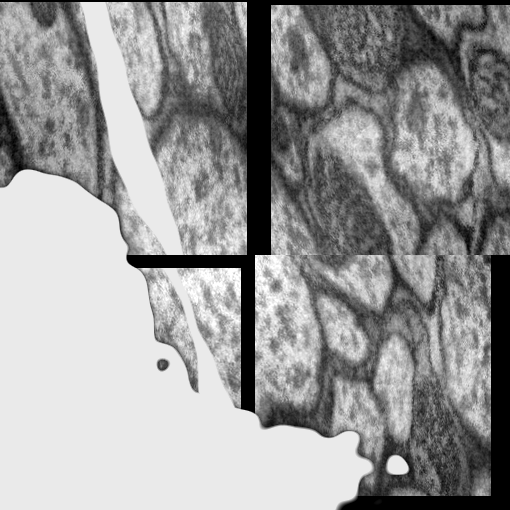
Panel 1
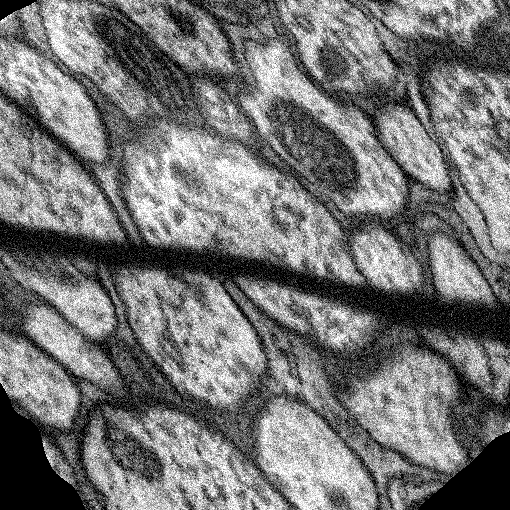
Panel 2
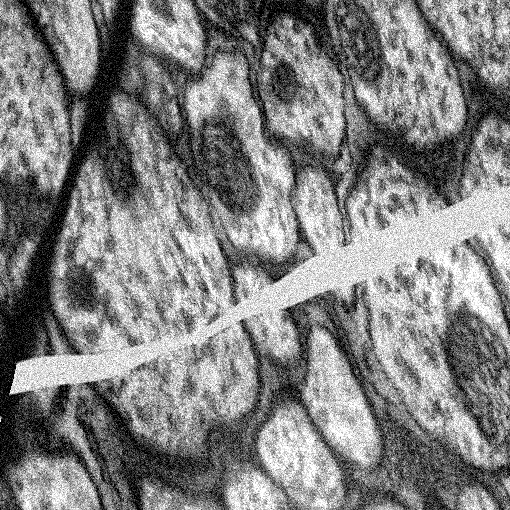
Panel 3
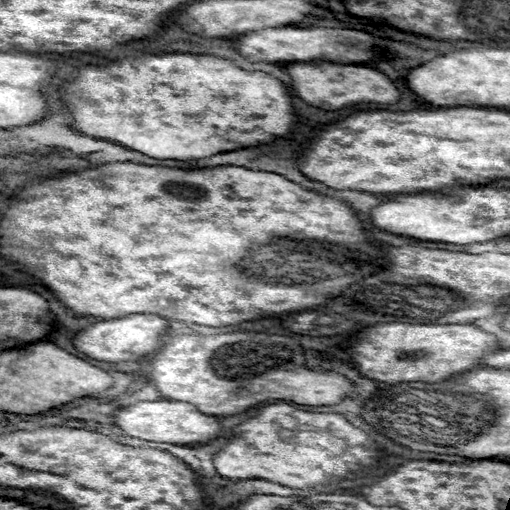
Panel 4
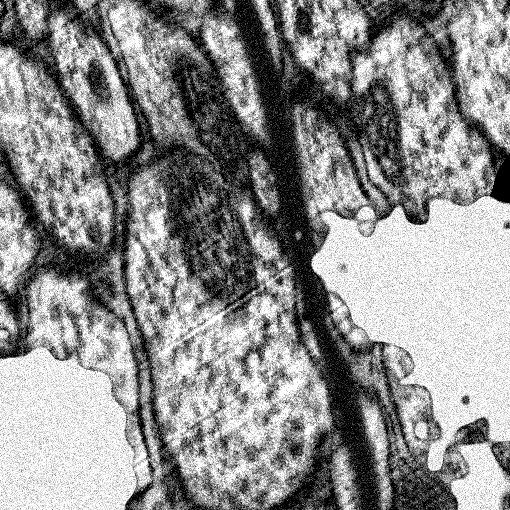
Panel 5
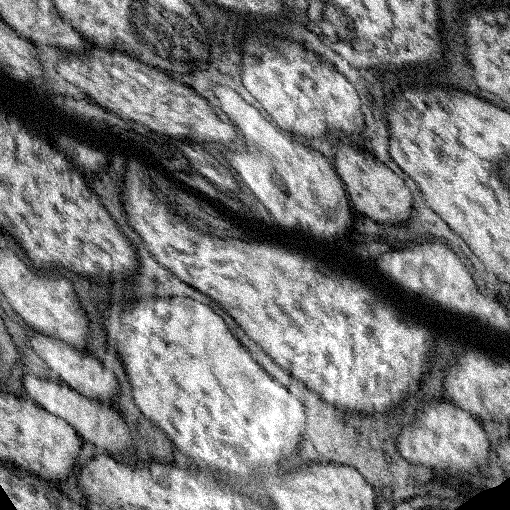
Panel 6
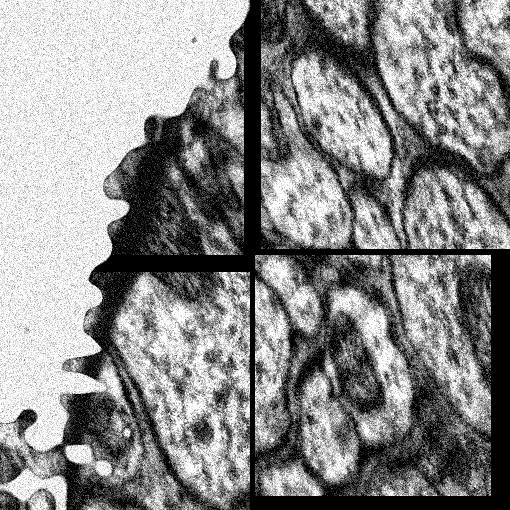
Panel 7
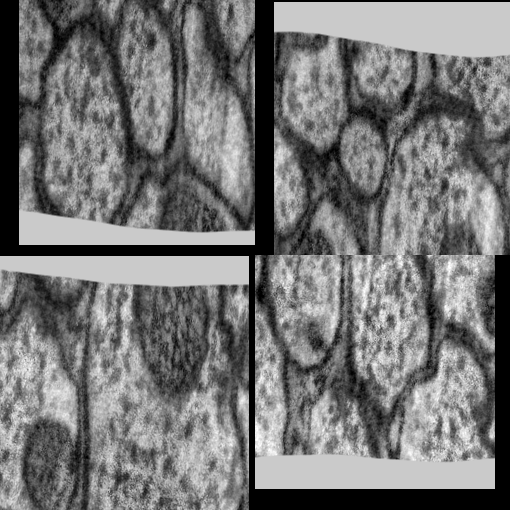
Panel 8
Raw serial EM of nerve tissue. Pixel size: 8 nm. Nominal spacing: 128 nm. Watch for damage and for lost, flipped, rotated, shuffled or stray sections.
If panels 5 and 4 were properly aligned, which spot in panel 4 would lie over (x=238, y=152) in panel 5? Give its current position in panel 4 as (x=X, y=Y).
(x=344, y=309)

